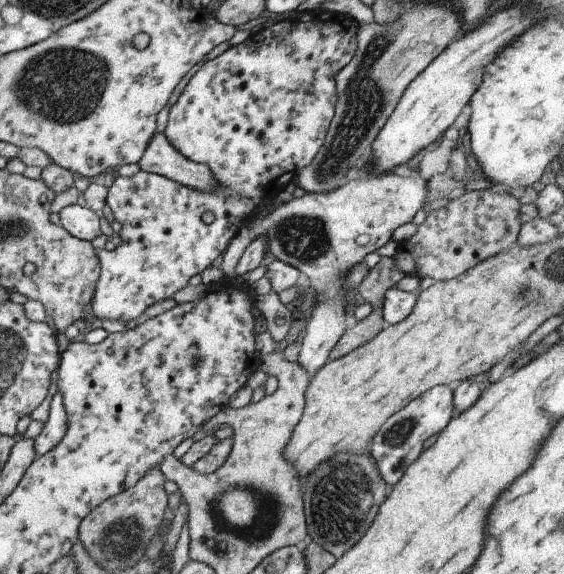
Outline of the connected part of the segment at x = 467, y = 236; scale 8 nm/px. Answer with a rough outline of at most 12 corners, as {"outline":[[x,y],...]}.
{"outline":[[492,185],[426,212],[394,267],[437,282],[516,244],[517,195]]}

